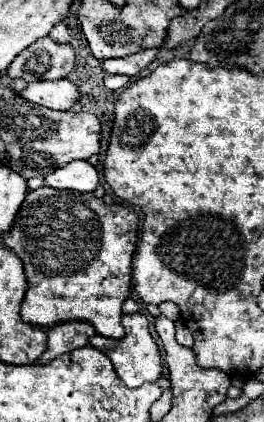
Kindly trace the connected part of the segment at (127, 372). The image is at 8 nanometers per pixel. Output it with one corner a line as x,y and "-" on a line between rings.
123,314
123,328
127,332
125,332
125,338
121,338
121,340
111,340
111,338
105,338
101,334
95,334
89,340
89,344
103,350
111,358
111,362
115,366
115,372
119,374
119,378
129,388
139,388
145,382
155,382
161,376
163,366
161,366
159,346
157,346
157,342
153,340
153,336
149,332
147,316
143,316
143,314

